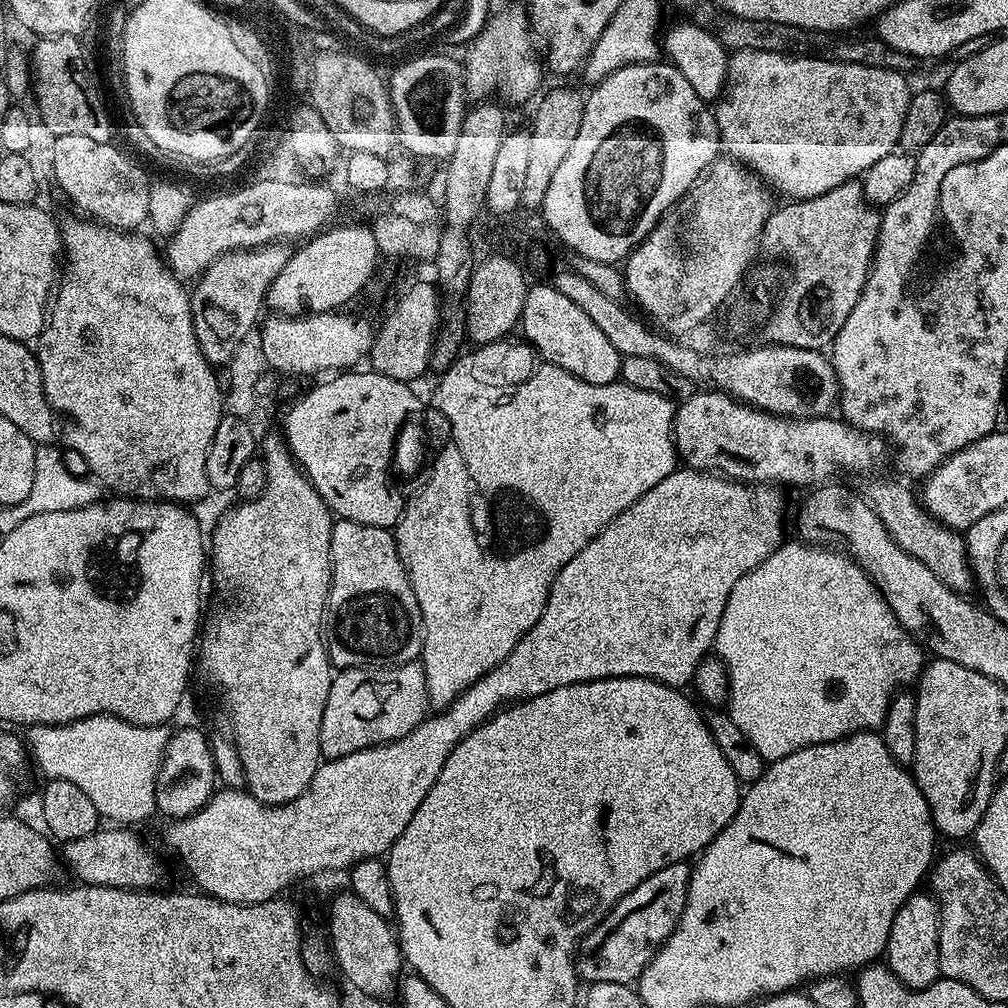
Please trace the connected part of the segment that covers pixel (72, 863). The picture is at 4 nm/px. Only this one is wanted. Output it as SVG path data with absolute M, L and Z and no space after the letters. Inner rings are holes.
M104 826L86 834L86 838L67 841L65 848L68 849L62 852L67 871L69 868L77 876L75 879L82 884L107 888L155 889L159 885L156 883L160 880L160 868L156 865L156 852L136 832L139 831L128 826Z

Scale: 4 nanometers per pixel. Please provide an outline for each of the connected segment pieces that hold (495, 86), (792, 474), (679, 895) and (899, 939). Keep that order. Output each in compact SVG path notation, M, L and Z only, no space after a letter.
M504 8L501 12L493 11L484 29L471 41L467 49L468 57L462 60L467 95L488 98L491 92L501 92L512 104L528 99L537 90L542 70L544 72L543 63L532 46L530 36L532 34L523 9Z
M698 390L676 409L674 439L679 459L697 472L711 472L726 480L738 480L741 484L808 484L819 486L831 481L835 472L868 472L880 460L877 437L871 432L861 432L843 419L831 420L831 415L789 418L766 412L733 399L727 392Z
M683 860L650 874L646 882L638 882L596 925L594 935L579 949L576 958L579 979L589 985L600 982L635 985L656 951L678 926L691 877L692 864Z
M917 890L894 914L888 941L884 947L886 966L908 988L928 988L941 979L940 955L938 954L938 930L940 929L940 905L935 896L924 890Z

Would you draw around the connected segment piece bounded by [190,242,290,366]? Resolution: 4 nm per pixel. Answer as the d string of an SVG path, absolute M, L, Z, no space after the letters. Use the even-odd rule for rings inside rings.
M287 243L263 244L261 248L246 248L227 252L204 271L191 289L194 334L202 354L213 366L227 365L248 331L257 327L260 311L265 311L266 297L274 278L286 266L290 255Z

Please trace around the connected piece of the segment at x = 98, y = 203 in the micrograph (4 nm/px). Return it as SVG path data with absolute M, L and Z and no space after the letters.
M66 134L56 142L56 157L51 175L56 175L56 184L68 195L68 200L77 208L77 213L91 218L97 224L109 224L111 228L136 230L148 219L150 179L127 156L119 152L112 142L94 142L82 134Z

